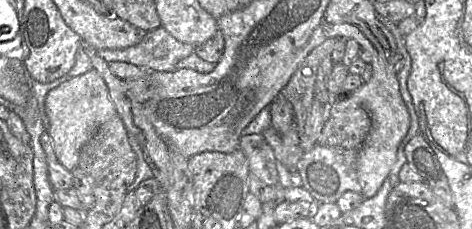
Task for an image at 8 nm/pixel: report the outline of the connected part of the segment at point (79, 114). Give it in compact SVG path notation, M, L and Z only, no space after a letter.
M92 69L85 74L71 77L50 90L45 98L49 118L47 130L58 161L69 171L77 167L82 147L97 129L116 115L109 90L100 74Z

